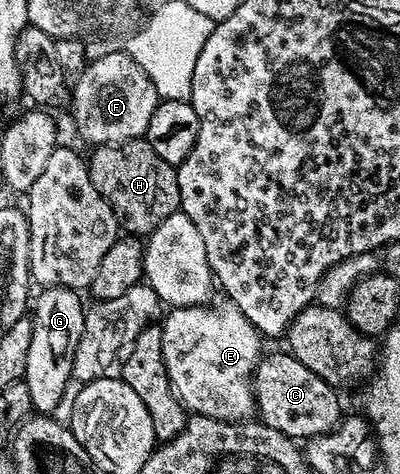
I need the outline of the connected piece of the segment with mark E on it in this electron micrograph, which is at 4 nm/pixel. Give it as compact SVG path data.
M222 303L216 308L172 307L161 320L163 357L171 388L188 413L243 422L256 411L252 377L264 355L264 341L239 307Z

